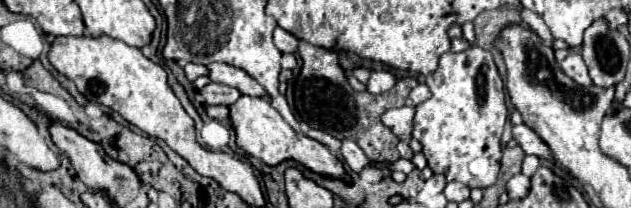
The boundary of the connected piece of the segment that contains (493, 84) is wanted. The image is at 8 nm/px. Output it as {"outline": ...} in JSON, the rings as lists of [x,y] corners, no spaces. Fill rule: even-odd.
{"outline":[[[471,45],[469,49],[459,53],[443,53],[439,59],[439,67],[435,73],[427,75],[425,79],[431,97],[419,103],[415,109],[415,123],[413,123],[413,137],[423,145],[423,155],[427,165],[433,173],[445,175],[447,181],[459,181],[467,187],[485,189],[497,181],[499,165],[501,165],[501,133],[507,121],[507,103],[503,81],[493,61],[493,55],[479,45]]]}

